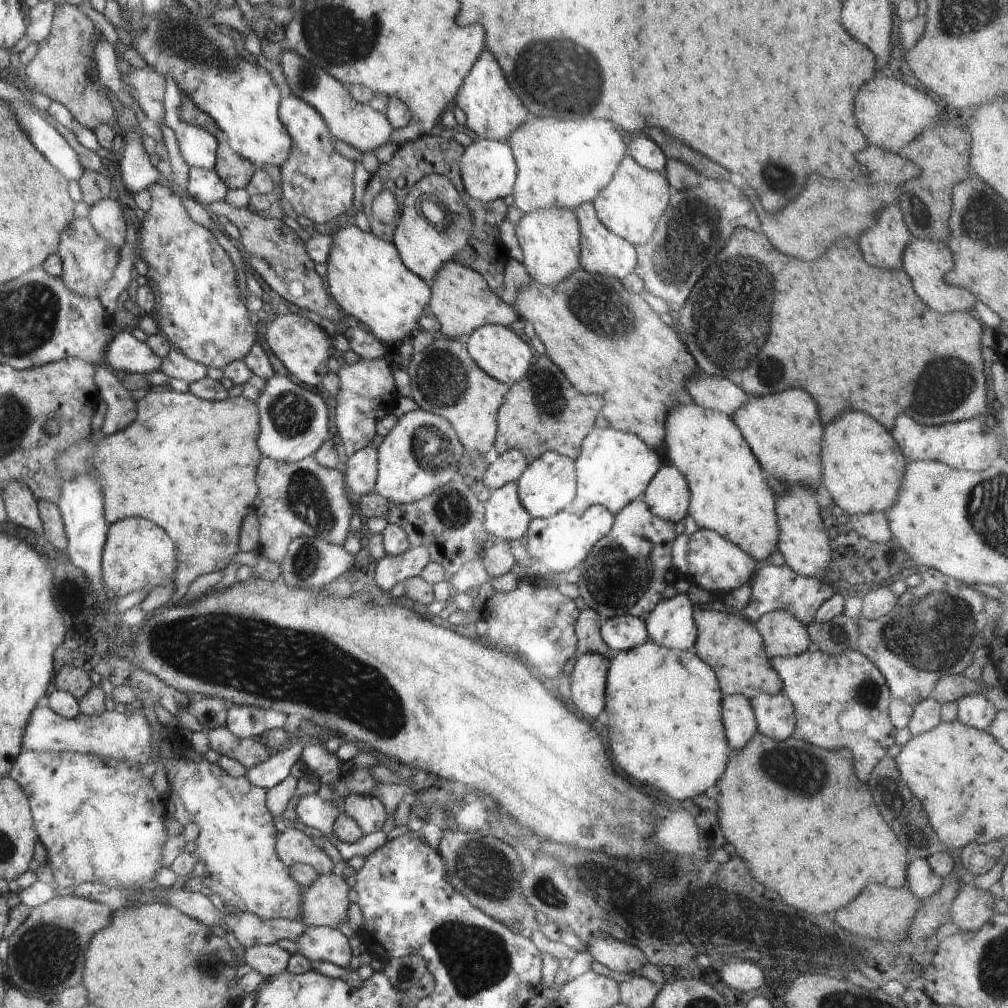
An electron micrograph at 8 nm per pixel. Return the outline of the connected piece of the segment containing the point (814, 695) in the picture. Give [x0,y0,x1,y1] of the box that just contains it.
[771,647,898,782]

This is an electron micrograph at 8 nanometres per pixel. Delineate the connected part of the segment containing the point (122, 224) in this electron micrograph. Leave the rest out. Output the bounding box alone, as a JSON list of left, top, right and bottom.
[87,195,129,248]

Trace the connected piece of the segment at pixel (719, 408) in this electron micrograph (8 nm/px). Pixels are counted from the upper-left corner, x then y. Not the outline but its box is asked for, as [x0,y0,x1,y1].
[688,372,748,414]

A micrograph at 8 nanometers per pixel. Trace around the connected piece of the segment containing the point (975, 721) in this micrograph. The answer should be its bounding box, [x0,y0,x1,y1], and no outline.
[957,692,997,730]

